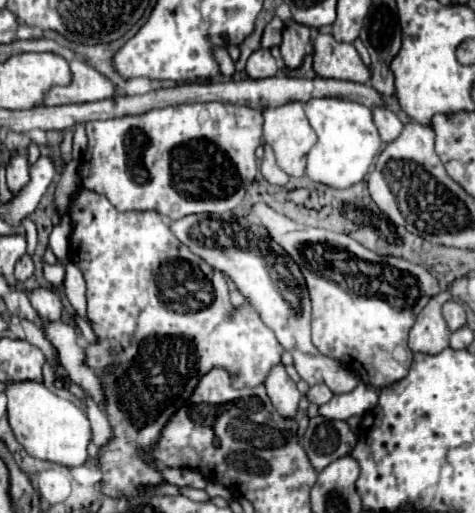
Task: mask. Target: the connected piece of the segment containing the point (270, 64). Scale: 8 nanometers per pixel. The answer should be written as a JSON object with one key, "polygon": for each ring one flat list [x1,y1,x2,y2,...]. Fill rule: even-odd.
{"polygon":[[258,50,254,52,250,58,248,58,248,64,246,64,246,72,248,72,248,78,252,80,262,80,262,78,270,78,278,72,278,66,276,66,276,60,272,58,270,50]]}

